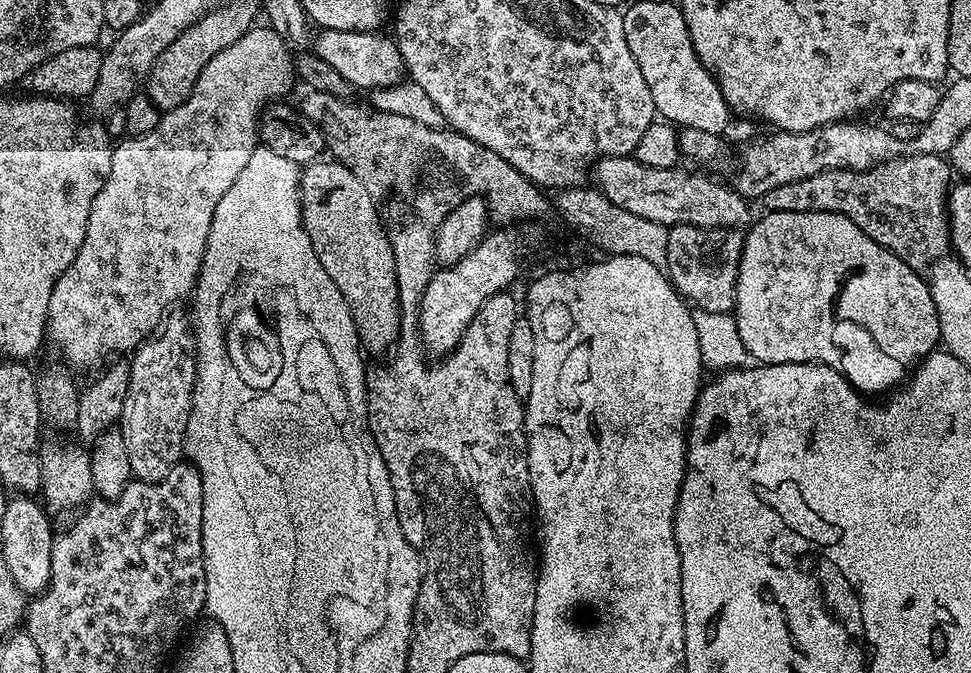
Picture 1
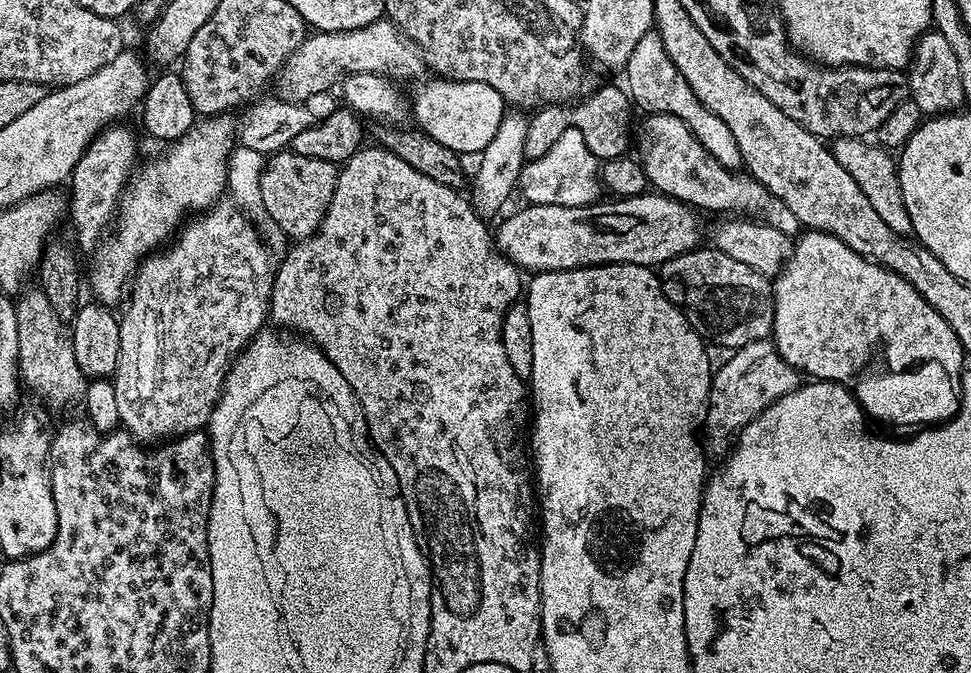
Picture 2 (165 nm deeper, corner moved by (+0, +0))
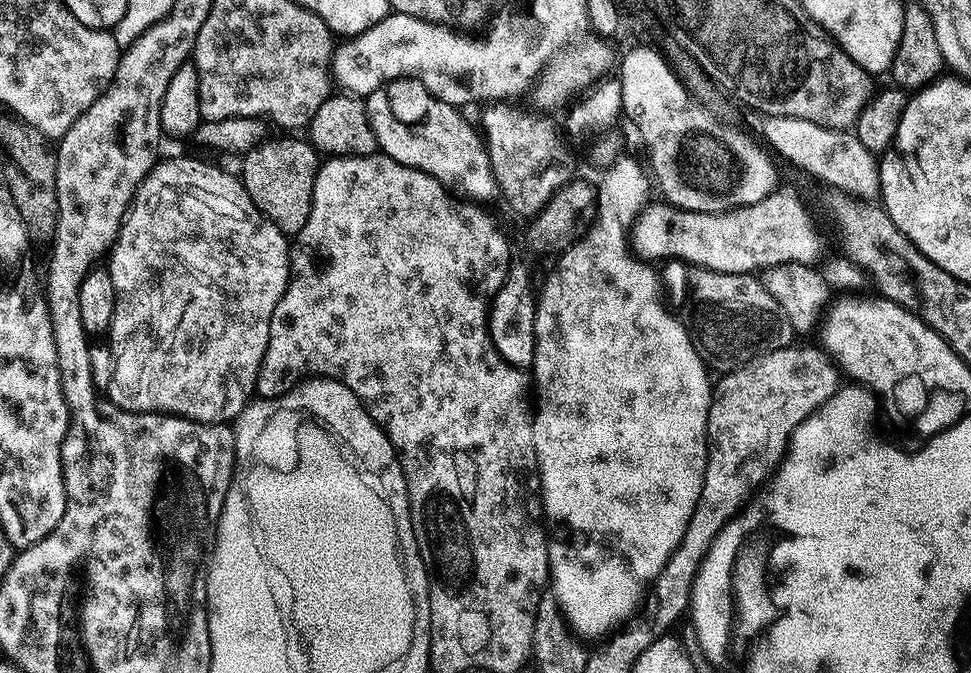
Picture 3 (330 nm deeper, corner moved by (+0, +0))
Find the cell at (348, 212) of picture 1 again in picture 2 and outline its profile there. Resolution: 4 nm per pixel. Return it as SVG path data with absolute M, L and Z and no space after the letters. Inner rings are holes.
M291 150L271 153L265 159L260 179L264 216L277 229L281 228L289 236L289 241L313 236L330 206L330 198L334 198L337 171L337 165L322 158L306 158L306 154Z

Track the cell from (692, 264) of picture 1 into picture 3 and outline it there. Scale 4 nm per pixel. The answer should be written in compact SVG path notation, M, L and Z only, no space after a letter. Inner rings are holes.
M693 267L688 276L692 313L686 319L692 345L713 373L734 372L760 356L782 350L793 343L794 333L786 314L770 298L763 283L752 274L726 274Z

